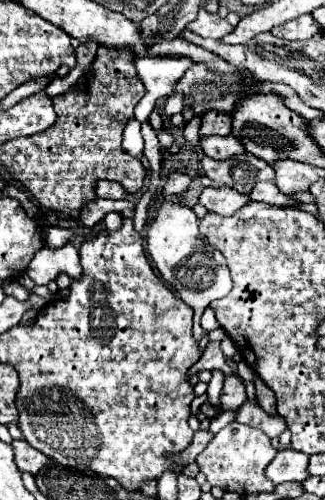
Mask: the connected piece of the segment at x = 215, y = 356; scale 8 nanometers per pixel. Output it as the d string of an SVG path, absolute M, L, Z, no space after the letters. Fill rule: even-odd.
M211 341L205 348L203 355L193 367L188 371L187 376L190 378L192 375L199 371L209 370L213 371L219 369L225 373L225 375L233 374L226 362L226 358L221 350L221 343L219 341Z

